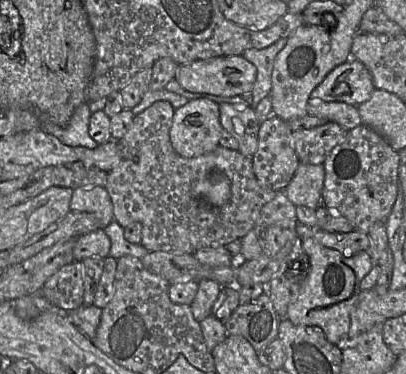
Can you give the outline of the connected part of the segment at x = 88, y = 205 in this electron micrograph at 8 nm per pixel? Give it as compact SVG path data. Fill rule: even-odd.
M101 186L74 189L70 209L95 214L101 228L114 221L112 200L107 190Z

